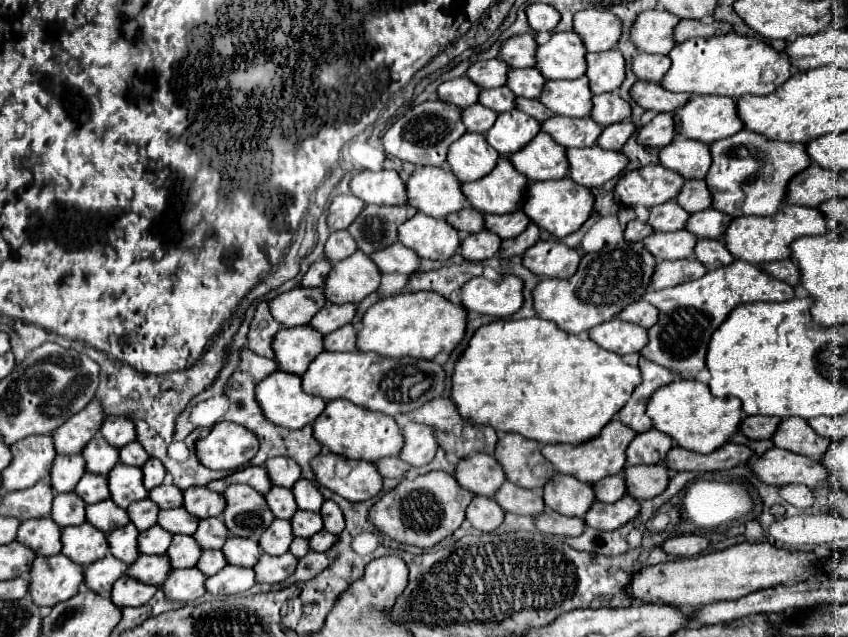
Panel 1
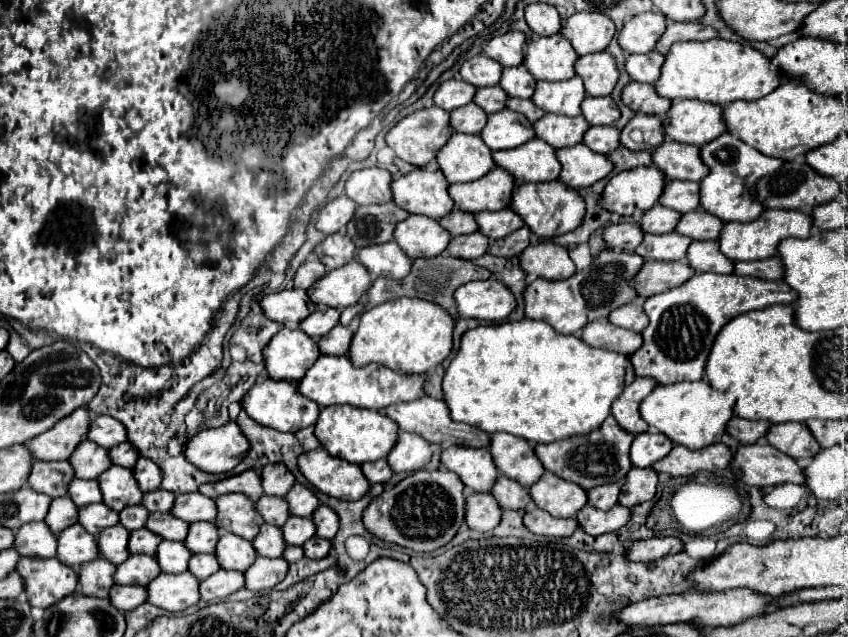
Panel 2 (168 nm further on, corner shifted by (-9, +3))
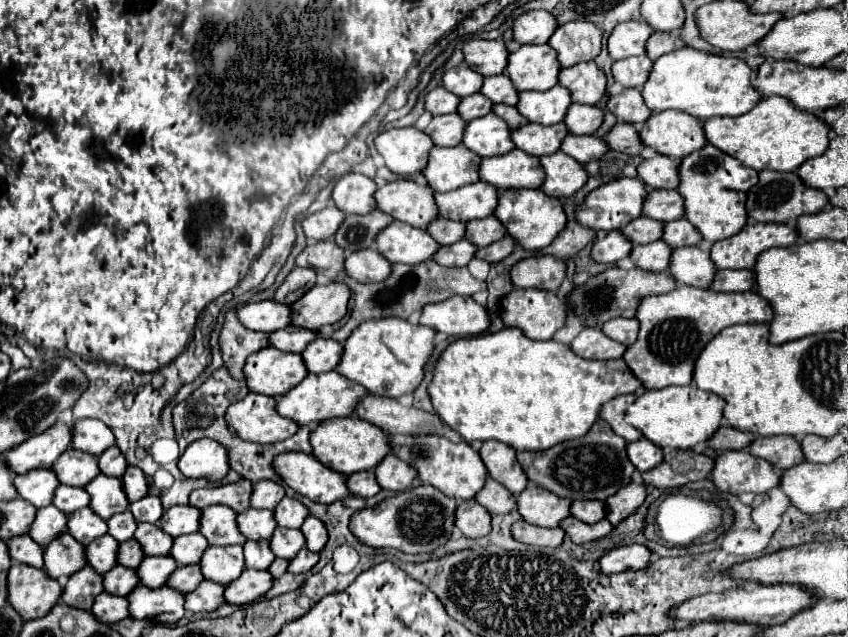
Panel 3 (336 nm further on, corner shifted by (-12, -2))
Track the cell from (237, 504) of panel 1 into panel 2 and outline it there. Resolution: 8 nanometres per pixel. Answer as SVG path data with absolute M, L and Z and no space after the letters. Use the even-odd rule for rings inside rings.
M227 494L219 496L215 504L217 504L215 526L221 532L231 532L245 540L255 538L255 532L259 532L263 520L259 520L259 514L255 512L255 504L251 500L239 494Z

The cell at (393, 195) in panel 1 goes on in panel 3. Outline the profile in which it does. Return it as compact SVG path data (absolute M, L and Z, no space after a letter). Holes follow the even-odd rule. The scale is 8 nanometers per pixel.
M348 173L344 175L334 191L332 199L338 209L344 213L356 213L356 215L366 215L374 211L374 191L378 185L374 183L372 177L366 177L362 173Z

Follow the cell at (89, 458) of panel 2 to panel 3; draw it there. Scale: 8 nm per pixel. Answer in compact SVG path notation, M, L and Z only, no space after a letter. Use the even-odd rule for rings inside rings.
M68 449L52 467L58 481L72 487L86 487L98 473L98 457L90 453L80 453L78 449Z

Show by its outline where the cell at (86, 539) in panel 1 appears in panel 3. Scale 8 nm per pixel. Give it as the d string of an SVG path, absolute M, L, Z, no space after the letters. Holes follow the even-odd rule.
M70 533L58 535L44 549L44 569L52 579L62 581L82 567L86 567L86 547L80 541L74 541Z

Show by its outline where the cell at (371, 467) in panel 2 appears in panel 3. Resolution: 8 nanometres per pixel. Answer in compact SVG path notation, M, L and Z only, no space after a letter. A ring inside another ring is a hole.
M374 469L362 471L362 473L352 473L348 477L348 487L354 495L358 497L374 497L380 491L378 481L374 481Z

